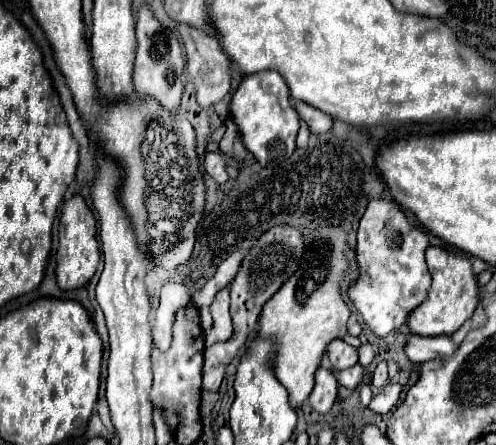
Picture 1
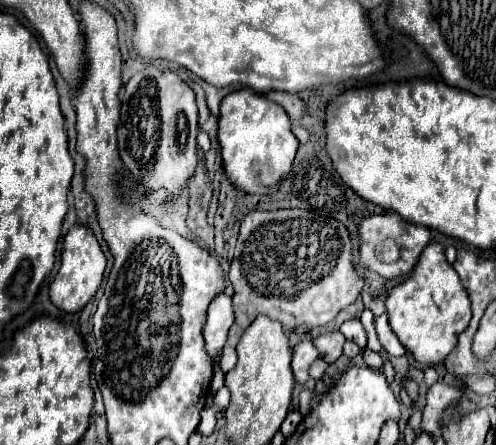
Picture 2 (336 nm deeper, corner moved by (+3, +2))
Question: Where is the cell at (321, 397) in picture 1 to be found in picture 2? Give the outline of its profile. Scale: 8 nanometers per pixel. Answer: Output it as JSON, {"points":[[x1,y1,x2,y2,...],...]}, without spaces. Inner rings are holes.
{"points":[[309,339,299,341,297,345,293,345,293,359,291,359,291,369,293,369,293,377,297,383,305,383,309,379,309,365,319,357,319,351,315,349,315,345]]}

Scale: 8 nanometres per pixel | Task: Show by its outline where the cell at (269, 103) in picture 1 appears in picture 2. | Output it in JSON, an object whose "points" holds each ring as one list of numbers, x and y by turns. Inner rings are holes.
{"points":[[253,89,233,91,221,101,217,139,225,175,237,189,251,195,273,195,279,189,291,171,299,145,291,133,291,119,285,109]]}

